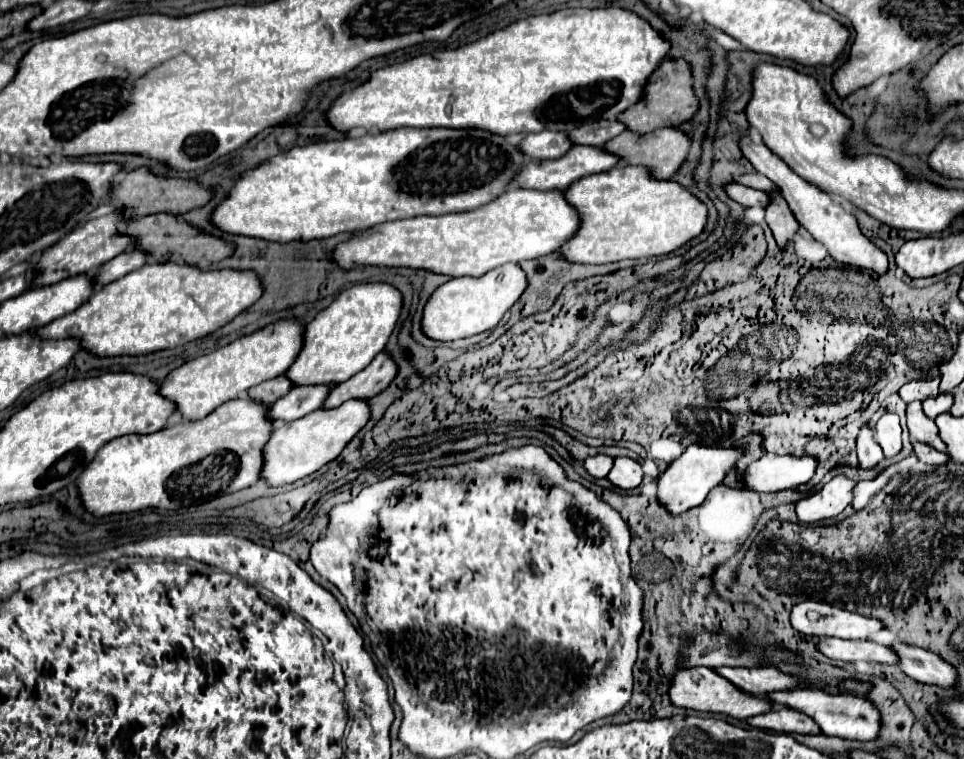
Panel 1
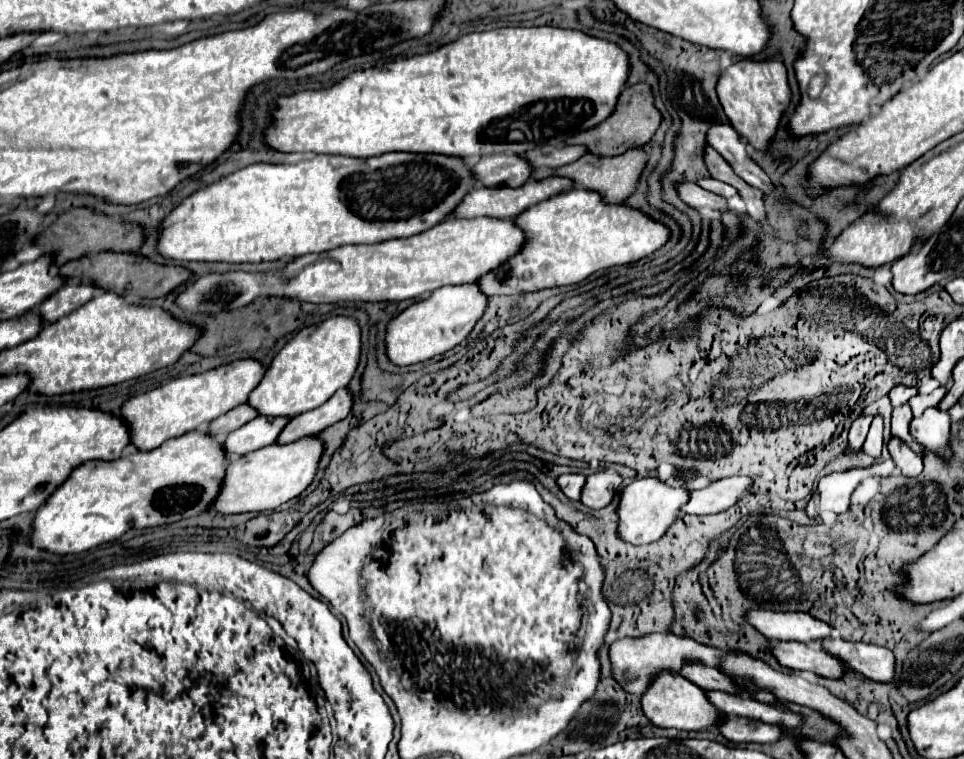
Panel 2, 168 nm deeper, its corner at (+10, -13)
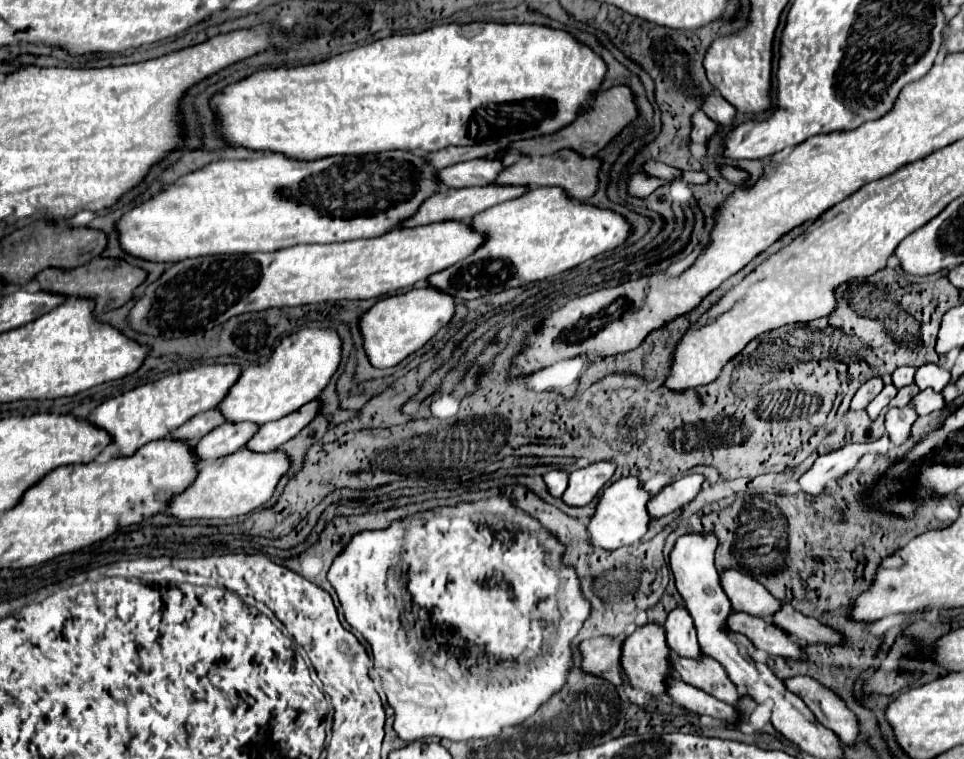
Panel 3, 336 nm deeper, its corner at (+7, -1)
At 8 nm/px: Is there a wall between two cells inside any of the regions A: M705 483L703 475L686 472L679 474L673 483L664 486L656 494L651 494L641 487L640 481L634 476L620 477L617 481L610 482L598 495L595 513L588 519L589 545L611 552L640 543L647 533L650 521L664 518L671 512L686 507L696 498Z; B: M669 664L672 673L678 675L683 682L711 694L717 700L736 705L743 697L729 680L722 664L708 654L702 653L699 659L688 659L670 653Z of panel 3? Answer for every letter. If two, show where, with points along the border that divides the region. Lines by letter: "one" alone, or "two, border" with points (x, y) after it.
A: two, border (654, 494), (645, 507), (650, 520)
B: one

